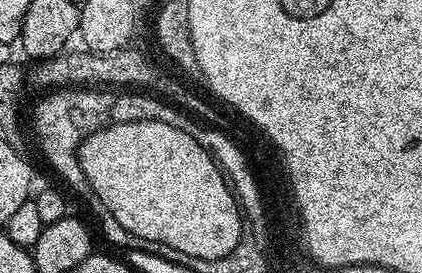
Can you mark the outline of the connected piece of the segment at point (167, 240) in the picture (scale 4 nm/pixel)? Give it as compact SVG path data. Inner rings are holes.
M163 121L111 123L84 136L79 154L88 190L97 194L96 202L104 205L127 233L135 233L135 237L143 237L143 241L171 245L171 249L181 247L181 251L189 251L189 255L224 257L239 245L243 214L238 198L230 190L216 160L191 133Z

